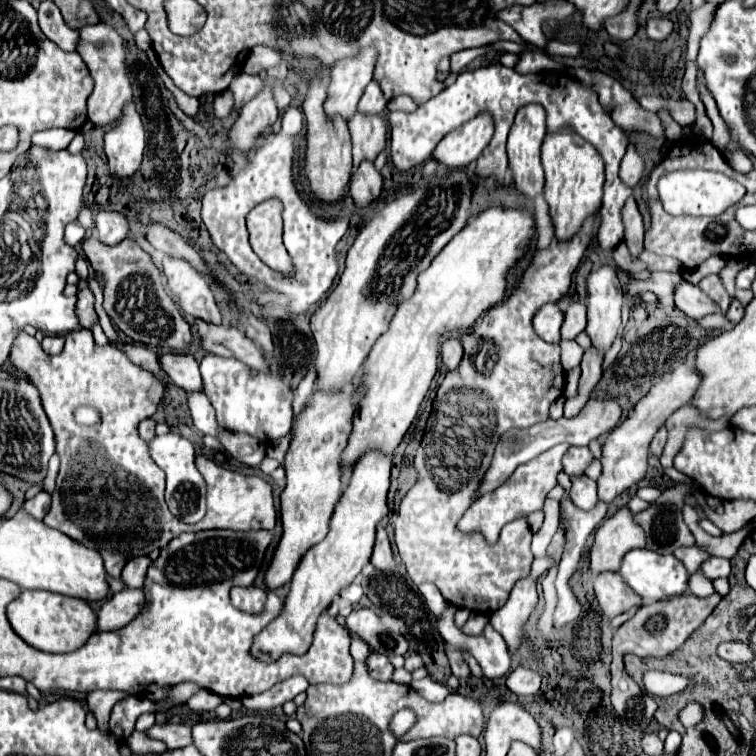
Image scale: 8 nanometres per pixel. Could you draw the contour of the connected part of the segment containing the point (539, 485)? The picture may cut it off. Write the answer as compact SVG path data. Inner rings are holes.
M563 442L563 444L557 444L553 446L551 450L547 450L545 454L537 456L535 460L527 462L527 464L521 464L509 478L503 486L499 486L499 490L493 490L489 494L483 494L477 502L471 504L471 508L463 514L463 518L459 520L459 528L463 532L471 532L471 530L479 530L481 534L485 534L485 538L493 544L501 532L501 528L515 520L519 514L531 514L535 510L541 510L543 508L543 502L545 502L545 496L547 492L557 486L557 476L559 472L563 470L561 466L561 458L563 454L569 450L569 444Z

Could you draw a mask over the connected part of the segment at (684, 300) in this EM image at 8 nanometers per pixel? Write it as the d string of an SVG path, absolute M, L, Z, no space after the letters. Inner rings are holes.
M687 280L675 284L673 298L675 298L675 306L683 310L689 318L701 318L717 312L717 306L707 298L707 294L703 294L699 286L689 284Z

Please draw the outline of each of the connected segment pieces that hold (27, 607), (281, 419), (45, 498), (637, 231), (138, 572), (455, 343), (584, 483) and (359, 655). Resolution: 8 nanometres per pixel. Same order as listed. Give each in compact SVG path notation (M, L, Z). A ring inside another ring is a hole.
M21 590L21 594L13 602L9 602L7 618L13 630L27 644L43 652L77 650L95 632L95 622L97 622L97 614L85 600L47 590Z
M207 354L201 360L201 376L221 428L249 434L261 442L275 442L287 436L293 420L293 392L281 376L259 374L235 358L221 358L215 354Z
M41 490L37 496L33 496L31 500L25 500L25 502L21 504L21 508L23 508L27 514L31 514L35 520L43 520L43 516L45 516L47 510L49 510L49 506L51 506L51 496L49 496L45 490Z
M627 214L623 216L625 222L625 242L633 256L643 252L643 218L641 214Z
M147 556L133 558L131 562L127 562L127 566L123 568L123 574L121 574L121 580L125 582L125 586L127 588L141 588L149 564L151 564L151 560Z
M451 336L441 346L441 360L449 370L457 370L463 360L463 346L457 336Z
M583 476L583 478L571 478L573 486L571 486L571 500L577 508L581 510L591 510L597 506L599 498L597 498L597 484Z
M353 636L353 640L351 640L351 656L353 656L353 660L367 662L367 658L371 656L371 650L369 650L369 646L361 638Z

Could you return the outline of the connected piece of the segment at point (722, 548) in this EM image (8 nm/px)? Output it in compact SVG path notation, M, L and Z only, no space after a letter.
M689 506L689 528L691 528L691 532L693 532L693 536L695 536L695 540L697 540L697 544L701 546L705 546L707 548L707 552L711 552L713 556L725 556L725 558L731 558L733 554L735 554L735 550L739 548L739 542L747 536L747 528L741 528L741 530L737 530L737 532L733 532L733 534L723 534L723 536L719 536L719 538L713 538L713 536L709 536L707 532L703 532L699 526L697 526L697 522L699 522L699 514Z

